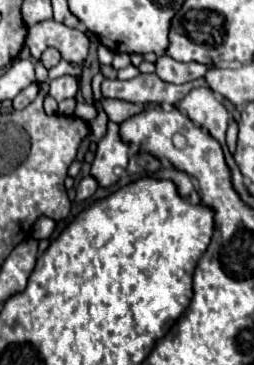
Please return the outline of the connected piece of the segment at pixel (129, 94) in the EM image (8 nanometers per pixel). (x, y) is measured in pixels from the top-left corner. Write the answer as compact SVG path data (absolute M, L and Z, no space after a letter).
M139 74L133 80L103 80L103 96L105 98L119 98L133 104L175 104L179 102L191 88L205 86L205 80L199 78L187 84L167 84L157 74Z

